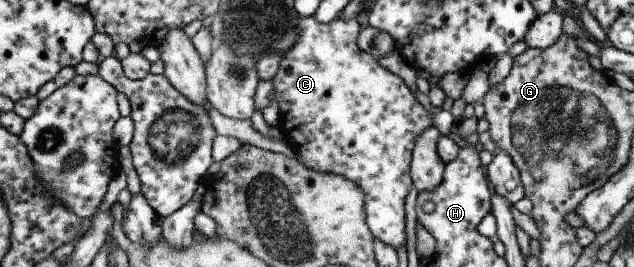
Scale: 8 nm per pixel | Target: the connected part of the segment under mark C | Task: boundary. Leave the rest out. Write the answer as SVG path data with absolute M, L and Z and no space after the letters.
M300 16L298 21L298 39L296 43L290 47L290 51L284 55L280 60L276 77L274 77L273 92L275 99L279 105L279 120L277 122L277 129L280 129L282 137L284 137L284 143L288 147L292 147L298 155L298 160L301 165L306 165L308 169L312 171L318 171L320 173L336 173L336 175L342 175L346 177L348 181L354 181L358 183L358 189L364 193L366 201L364 201L364 213L366 213L366 225L370 229L374 238L380 239L382 243L394 247L396 251L402 247L406 248L407 235L406 235L406 213L405 213L405 199L409 191L413 187L412 177L410 175L410 163L412 163L412 151L416 147L416 141L418 137L432 127L433 114L429 113L423 106L416 100L415 95L411 89L408 88L406 83L398 76L392 73L387 68L381 66L370 53L366 53L358 47L356 39L362 31L362 26L358 24L354 19L332 19L330 23L318 23L314 16Z

